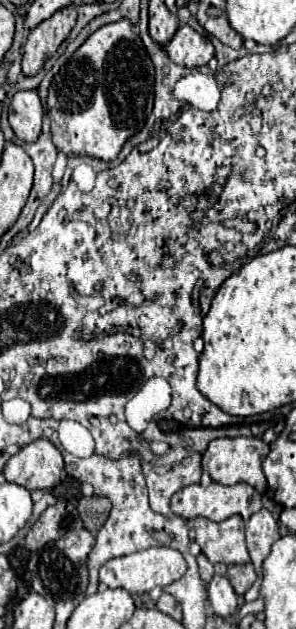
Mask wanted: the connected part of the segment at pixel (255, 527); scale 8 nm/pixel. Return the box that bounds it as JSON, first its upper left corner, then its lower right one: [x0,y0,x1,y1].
[245,509,280,602]

